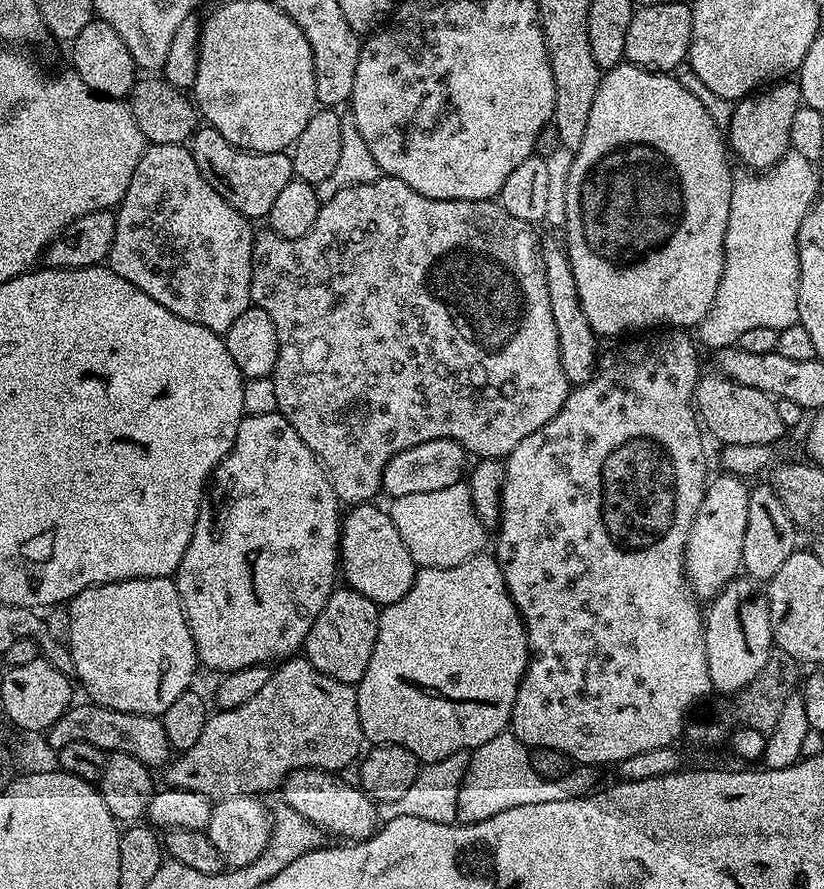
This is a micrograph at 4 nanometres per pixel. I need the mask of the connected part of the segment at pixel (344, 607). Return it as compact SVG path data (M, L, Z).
M347 586L337 587L326 606L322 606L322 614L314 618L314 626L310 626L310 634L304 639L303 655L322 674L338 678L343 684L359 684L366 674L366 666L370 666L370 654L374 654L380 613L381 609L370 598Z

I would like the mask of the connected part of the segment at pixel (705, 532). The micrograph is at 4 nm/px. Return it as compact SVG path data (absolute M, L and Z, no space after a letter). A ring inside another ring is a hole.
M720 474L720 477L709 479L705 489L704 497L702 498L702 506L698 506L698 515L694 518L692 529L688 535L688 549L684 551L684 575L688 577L688 586L692 589L693 593L701 601L711 601L712 597L717 596L731 580L737 579L738 573L742 568L742 538L746 538L746 514L748 513L748 493L750 491L749 485L739 476L730 476L727 474Z

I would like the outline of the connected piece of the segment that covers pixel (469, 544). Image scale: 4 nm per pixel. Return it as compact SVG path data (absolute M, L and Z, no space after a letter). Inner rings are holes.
M467 483L398 497L391 501L390 511L398 534L402 534L402 542L406 542L406 550L410 550L410 558L420 568L453 568L485 551L486 529L474 510Z

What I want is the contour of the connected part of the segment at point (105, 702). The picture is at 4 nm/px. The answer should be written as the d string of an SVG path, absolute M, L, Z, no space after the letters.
M159 576L158 578L146 578L145 580L116 580L112 584L96 584L92 588L82 590L66 604L70 614L70 634L66 641L68 648L72 651L74 666L76 667L75 679L80 680L84 692L89 701L101 704L110 710L122 710L130 714L142 714L143 716L160 716L177 700L178 694L189 691L193 687L192 679L196 676L198 661L196 658L196 647L194 638L188 629L188 623L184 617L184 607L180 601L180 595L176 589L175 579Z

